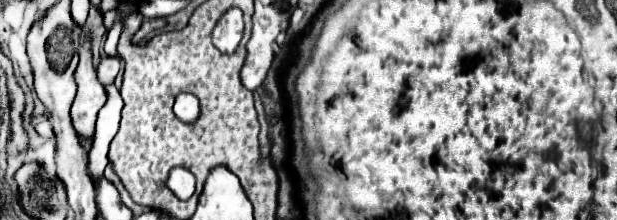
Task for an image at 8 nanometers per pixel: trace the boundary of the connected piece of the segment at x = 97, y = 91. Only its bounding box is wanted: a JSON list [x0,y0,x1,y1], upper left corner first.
[71,36,107,138]

